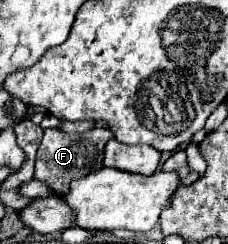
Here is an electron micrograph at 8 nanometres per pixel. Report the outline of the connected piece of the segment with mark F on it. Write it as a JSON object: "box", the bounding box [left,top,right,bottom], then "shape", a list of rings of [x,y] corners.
{"box":[36,128,114,194],"shape":[[[58,128],[44,130],[42,144],[36,154],[36,180],[48,182],[56,194],[66,194],[72,178],[82,178],[102,166],[104,146],[114,134],[108,128],[92,128],[82,134],[66,134]]]}

